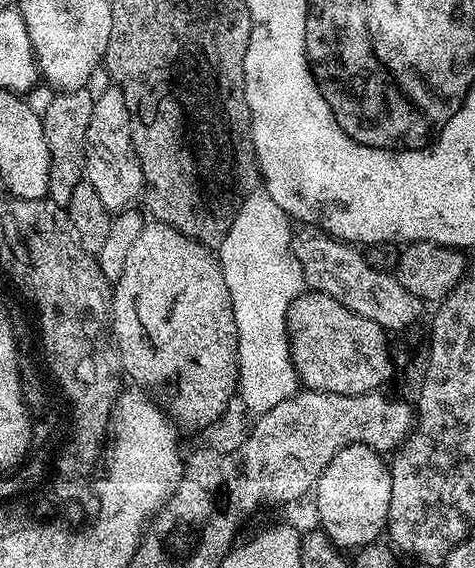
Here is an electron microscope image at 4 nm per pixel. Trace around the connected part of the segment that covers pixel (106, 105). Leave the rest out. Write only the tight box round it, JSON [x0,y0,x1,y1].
[85,87,144,215]

